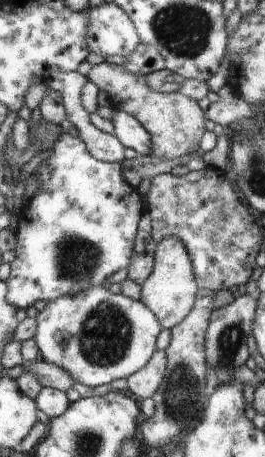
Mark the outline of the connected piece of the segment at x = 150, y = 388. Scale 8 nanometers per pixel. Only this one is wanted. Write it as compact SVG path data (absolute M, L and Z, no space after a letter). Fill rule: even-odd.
M155 351L151 361L143 369L133 373L131 379L127 379L129 391L133 393L133 397L147 399L147 397L155 395L157 389L161 387L161 383L165 381L165 377L167 377L165 369L167 369L167 353Z

